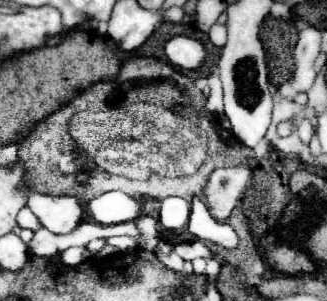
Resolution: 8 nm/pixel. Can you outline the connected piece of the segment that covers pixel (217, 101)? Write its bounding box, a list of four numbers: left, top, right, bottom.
[205,73,223,113]

